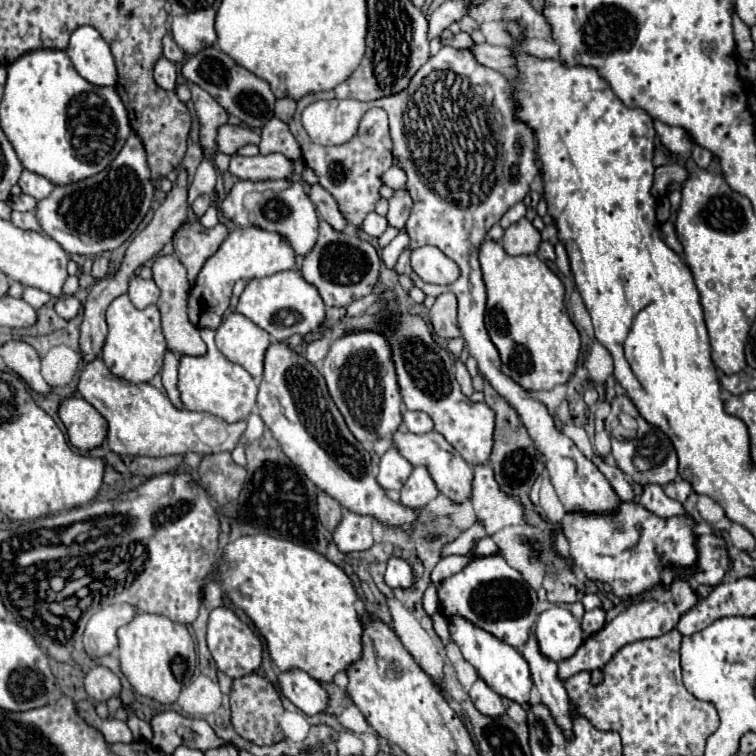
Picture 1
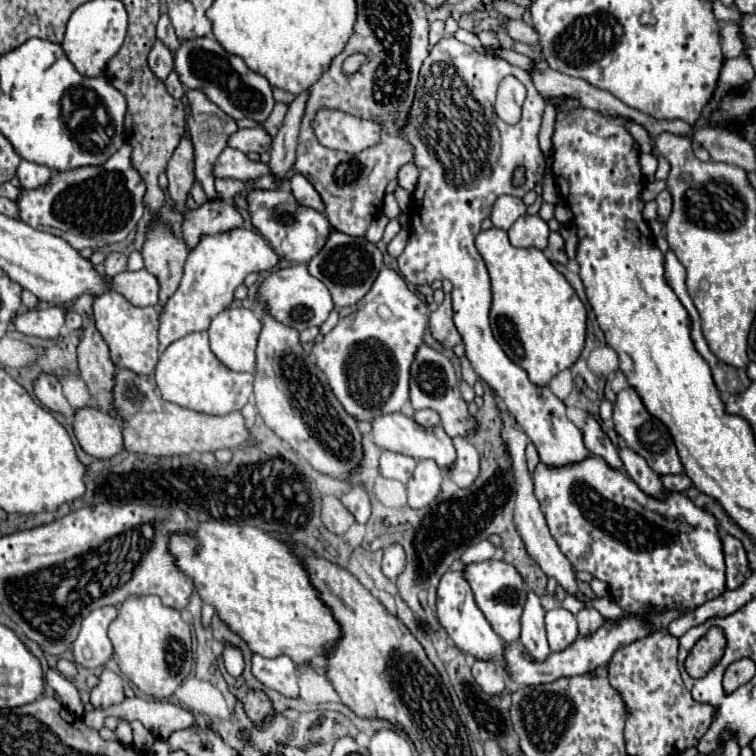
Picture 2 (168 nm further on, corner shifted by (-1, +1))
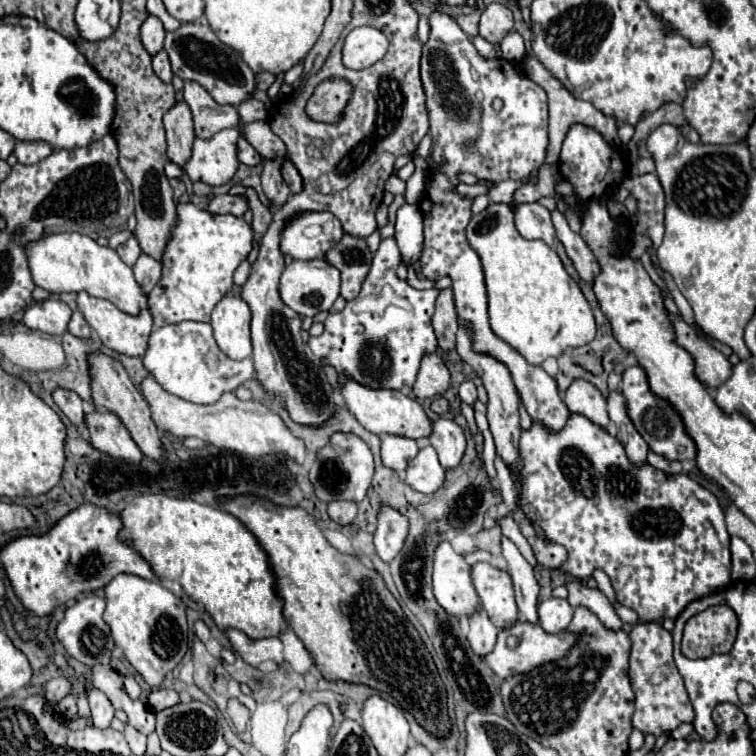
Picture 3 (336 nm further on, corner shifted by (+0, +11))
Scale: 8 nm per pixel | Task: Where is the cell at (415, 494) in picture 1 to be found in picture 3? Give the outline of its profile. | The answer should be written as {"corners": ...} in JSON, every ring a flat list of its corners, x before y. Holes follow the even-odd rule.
{"corners":[[428,445,408,463,406,483,420,493,434,493,444,483,444,473,436,449]]}

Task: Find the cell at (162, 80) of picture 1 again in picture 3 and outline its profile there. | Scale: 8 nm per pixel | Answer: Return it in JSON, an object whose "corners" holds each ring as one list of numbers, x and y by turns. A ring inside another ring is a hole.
{"corners":[[148,15,140,27,140,39,150,55,158,53,164,47,164,35,166,35,166,31,162,27,162,21,158,17]]}

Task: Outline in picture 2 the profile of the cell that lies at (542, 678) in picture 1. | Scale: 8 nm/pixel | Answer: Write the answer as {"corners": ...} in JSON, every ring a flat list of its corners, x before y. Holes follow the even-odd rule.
{"corners":[[529,593,527,605,521,615,521,645,523,653,529,655,529,659,545,659,545,655,551,653,547,637,545,637,545,627,543,627,543,617,545,609,539,603,539,597,535,593]]}

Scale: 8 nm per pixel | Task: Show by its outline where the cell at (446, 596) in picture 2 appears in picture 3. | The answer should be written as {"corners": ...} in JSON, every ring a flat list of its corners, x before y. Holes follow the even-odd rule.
{"corners":[[442,541,434,553,434,597,456,617,478,611,478,593,470,579,470,565,458,555,448,541]]}

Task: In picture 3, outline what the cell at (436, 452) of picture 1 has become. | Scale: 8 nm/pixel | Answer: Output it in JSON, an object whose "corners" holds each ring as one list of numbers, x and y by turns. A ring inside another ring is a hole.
{"corners":[[340,375,342,385,342,397,346,403,346,409,358,419,358,423,368,429,370,433,390,433,390,435,404,435,412,439,428,437,432,433,432,421,424,413,424,409,410,397,402,395,394,389,368,389,366,385,360,385,358,381,352,381,346,375]]}

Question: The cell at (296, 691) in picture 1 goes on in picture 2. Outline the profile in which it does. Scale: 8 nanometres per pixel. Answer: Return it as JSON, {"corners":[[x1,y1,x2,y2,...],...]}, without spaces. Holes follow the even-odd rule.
{"corners":[[253,655,253,675,269,689,279,691,285,697,297,699,297,665,287,655,265,659,261,655]]}

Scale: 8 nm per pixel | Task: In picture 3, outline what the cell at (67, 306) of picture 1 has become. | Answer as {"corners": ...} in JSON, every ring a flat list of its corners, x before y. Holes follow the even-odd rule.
{"corners":[[74,311,68,329,70,329,72,335,76,335,76,337,80,337,80,339,88,339,88,337,90,337,90,325,84,321,84,317,82,317,80,311]]}

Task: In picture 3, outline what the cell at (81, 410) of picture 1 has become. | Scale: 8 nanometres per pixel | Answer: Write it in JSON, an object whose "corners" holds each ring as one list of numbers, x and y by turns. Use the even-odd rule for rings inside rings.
{"corners":[[94,411,86,415,86,425,90,431,90,443,98,451,122,461,140,461,140,457,144,457,128,429,114,413]]}

